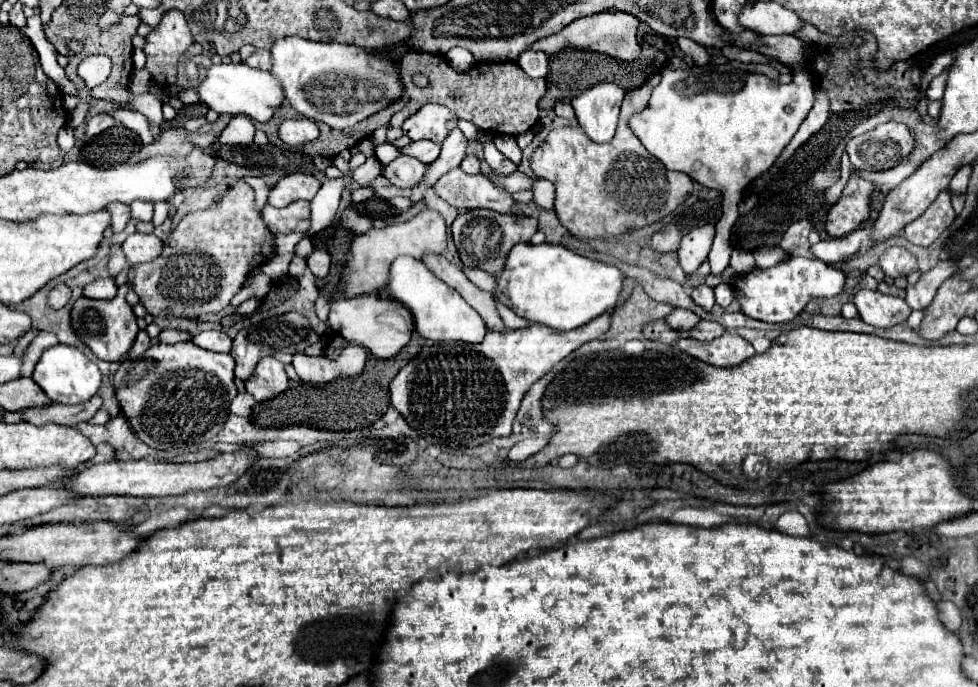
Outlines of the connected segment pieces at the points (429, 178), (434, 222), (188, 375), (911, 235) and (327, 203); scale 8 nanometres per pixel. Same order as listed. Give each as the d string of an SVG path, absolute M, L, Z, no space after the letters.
M456 128L456 132L450 132L450 136L442 144L442 152L440 152L438 160L430 164L430 170L426 172L424 180L416 188L412 188L412 194L410 194L412 204L420 204L424 198L424 192L428 188L432 188L436 184L436 180L440 180L440 176L444 176L452 168L460 166L460 160L466 156L466 144L468 144L468 140L464 138L464 134L458 128Z
M422 208L408 222L386 226L382 230L372 228L366 234L360 234L352 240L352 248L346 264L346 272L352 272L352 276L348 276L348 288L344 290L344 296L350 298L350 296L382 290L388 282L388 268L392 260L396 260L396 256L408 254L414 258L422 258L424 252L442 254L444 250L446 250L446 222L442 214L432 208Z
M178 342L174 346L154 344L144 352L144 356L120 364L118 372L114 374L116 398L132 430L150 448L172 450L190 444L200 444L214 438L230 414L228 410L230 402L238 394L234 382L234 368L235 361L230 354L204 350L193 342Z
M944 190L916 222L914 228L904 228L904 236L908 242L918 246L930 246L934 238L938 238L950 224L954 222L954 208L950 204L950 192Z
M342 174L340 178L336 178L336 182L322 184L318 194L310 202L310 228L304 234L296 234L296 238L312 238L334 222L340 204L340 194L344 192L348 180L352 180L352 174Z

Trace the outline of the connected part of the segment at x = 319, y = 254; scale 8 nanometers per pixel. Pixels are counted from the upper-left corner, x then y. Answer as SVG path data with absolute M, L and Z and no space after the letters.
M314 250L308 258L308 268L316 278L326 278L328 270L330 270L330 256L324 250Z

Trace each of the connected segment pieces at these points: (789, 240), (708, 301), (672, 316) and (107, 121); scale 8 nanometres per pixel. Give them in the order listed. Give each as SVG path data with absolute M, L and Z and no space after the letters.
M800 218L800 220L796 220L796 222L792 222L790 224L790 228L784 232L784 236L782 236L782 240L780 240L780 248L784 248L788 254L792 252L792 254L800 254L800 256L810 256L810 258L814 258L812 254L810 254L810 242L808 242L808 232L813 229L813 225L808 218Z
M706 284L696 286L690 296L692 296L692 300L694 300L698 306L702 306L706 312L710 312L710 310L714 308L714 292L712 292L710 286L706 286Z
M680 308L672 310L664 320L674 330L690 330L692 326L696 326L700 322L700 318L694 312L686 312L686 310L680 310Z
M98 114L98 116L94 116L94 118L88 122L86 136L88 136L88 138L92 138L92 136L96 136L96 134L104 132L104 130L106 130L106 128L110 128L110 126L114 126L114 118L112 118L110 114Z

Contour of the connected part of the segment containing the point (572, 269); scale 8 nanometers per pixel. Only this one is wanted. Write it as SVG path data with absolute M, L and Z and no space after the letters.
M516 244L504 272L496 278L498 298L518 316L554 328L558 332L574 330L590 320L612 312L624 288L626 276L612 264L590 260L558 244Z

